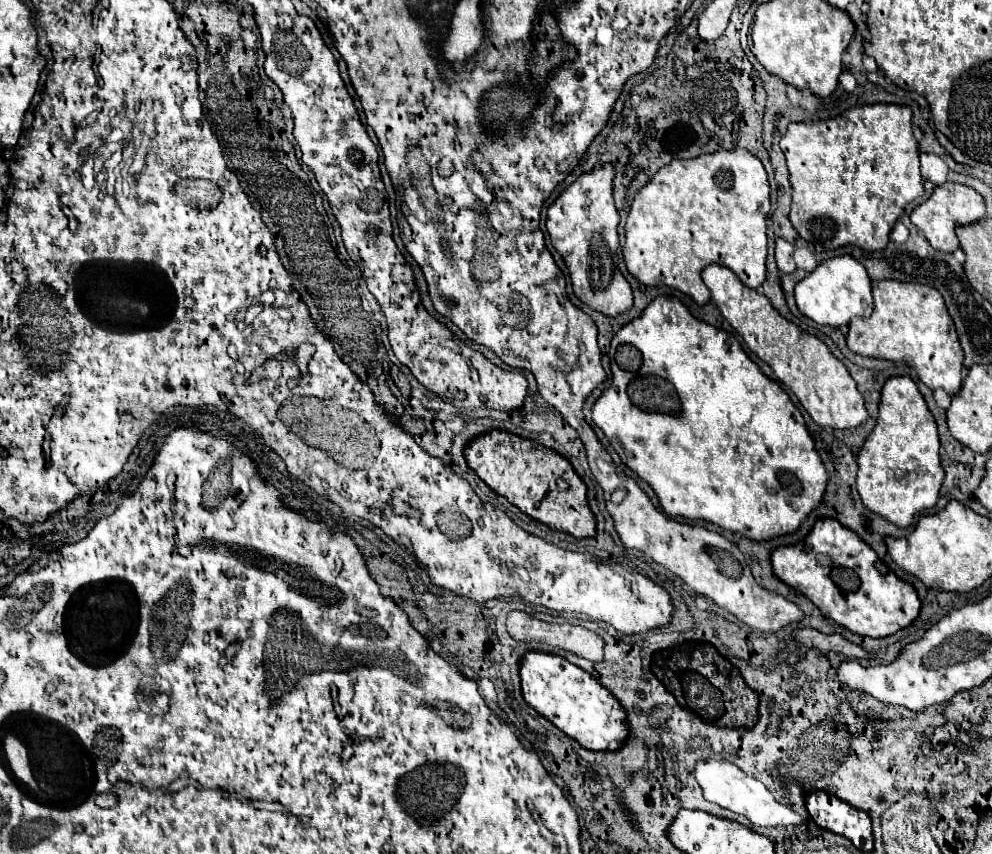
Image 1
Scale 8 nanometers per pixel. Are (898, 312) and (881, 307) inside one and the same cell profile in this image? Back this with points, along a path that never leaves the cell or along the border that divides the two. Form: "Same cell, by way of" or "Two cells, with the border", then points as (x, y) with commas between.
Same cell, by way of (891, 314)

